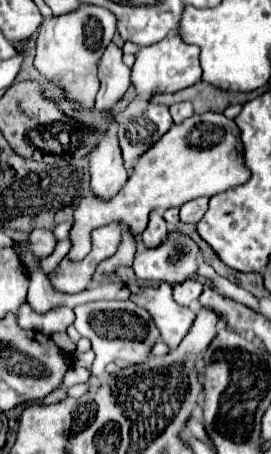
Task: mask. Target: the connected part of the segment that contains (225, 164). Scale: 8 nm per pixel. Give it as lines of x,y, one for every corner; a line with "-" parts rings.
195,113
179,125
173,123
173,127
133,163
133,171
129,173
127,183
115,197
101,199
89,193
77,201
73,207
73,225
69,231
71,249
67,259
81,261
89,253
91,231
97,227
117,221
123,223
139,241
151,211
181,207
183,203
197,197
213,197
221,191
241,185
247,175
247,167
243,165
239,127
223,113

